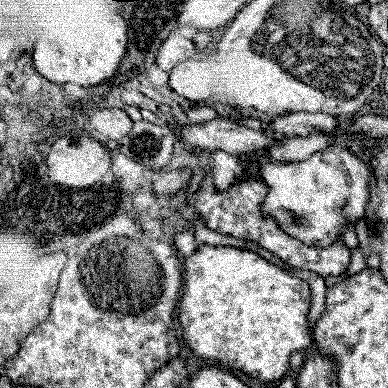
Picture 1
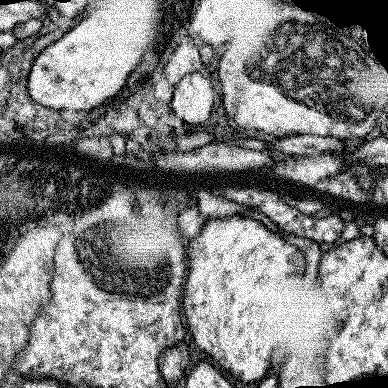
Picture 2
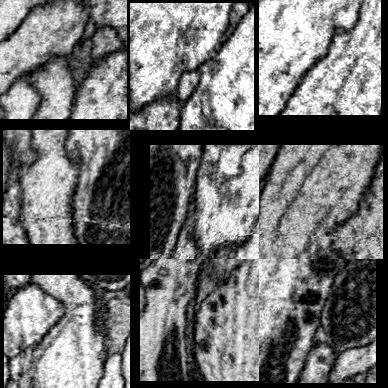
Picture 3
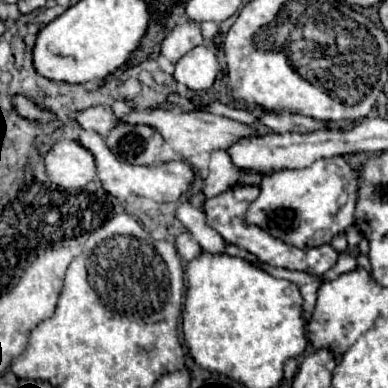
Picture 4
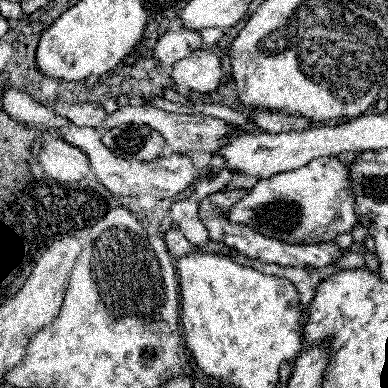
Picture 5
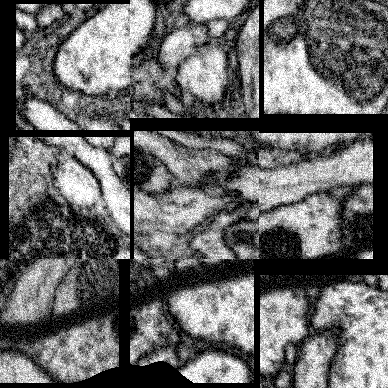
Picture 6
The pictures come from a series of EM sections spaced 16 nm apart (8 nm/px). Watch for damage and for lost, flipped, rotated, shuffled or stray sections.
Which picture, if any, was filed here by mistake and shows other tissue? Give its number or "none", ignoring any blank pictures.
3

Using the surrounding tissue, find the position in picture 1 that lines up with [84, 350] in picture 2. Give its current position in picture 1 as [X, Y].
[70, 369]

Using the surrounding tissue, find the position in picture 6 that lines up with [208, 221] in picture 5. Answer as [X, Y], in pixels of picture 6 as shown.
[235, 246]

